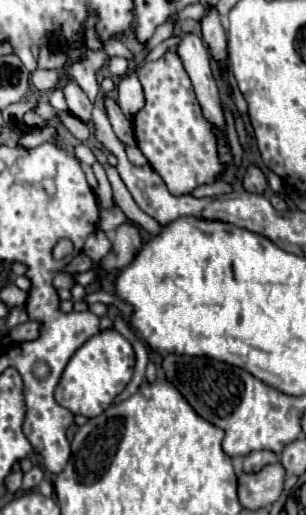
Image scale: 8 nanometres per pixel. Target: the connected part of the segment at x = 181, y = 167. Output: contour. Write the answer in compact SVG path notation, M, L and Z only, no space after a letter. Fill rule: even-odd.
M165 52L155 62L145 62L137 72L147 104L135 116L135 138L153 170L163 178L175 196L191 194L197 186L211 184L223 170L217 156L217 140L211 124L203 118L195 100L191 80L175 52Z

